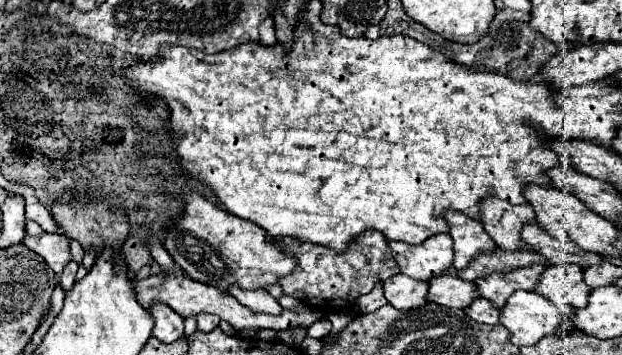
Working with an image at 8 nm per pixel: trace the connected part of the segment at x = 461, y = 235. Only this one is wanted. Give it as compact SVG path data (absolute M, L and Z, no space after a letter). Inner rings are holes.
M453 211L447 213L447 221L451 225L449 235L455 241L455 263L453 263L453 267L457 271L465 269L473 259L477 259L477 255L497 249L495 241L483 229L481 221L473 221L473 219L465 217L463 213L453 213Z

